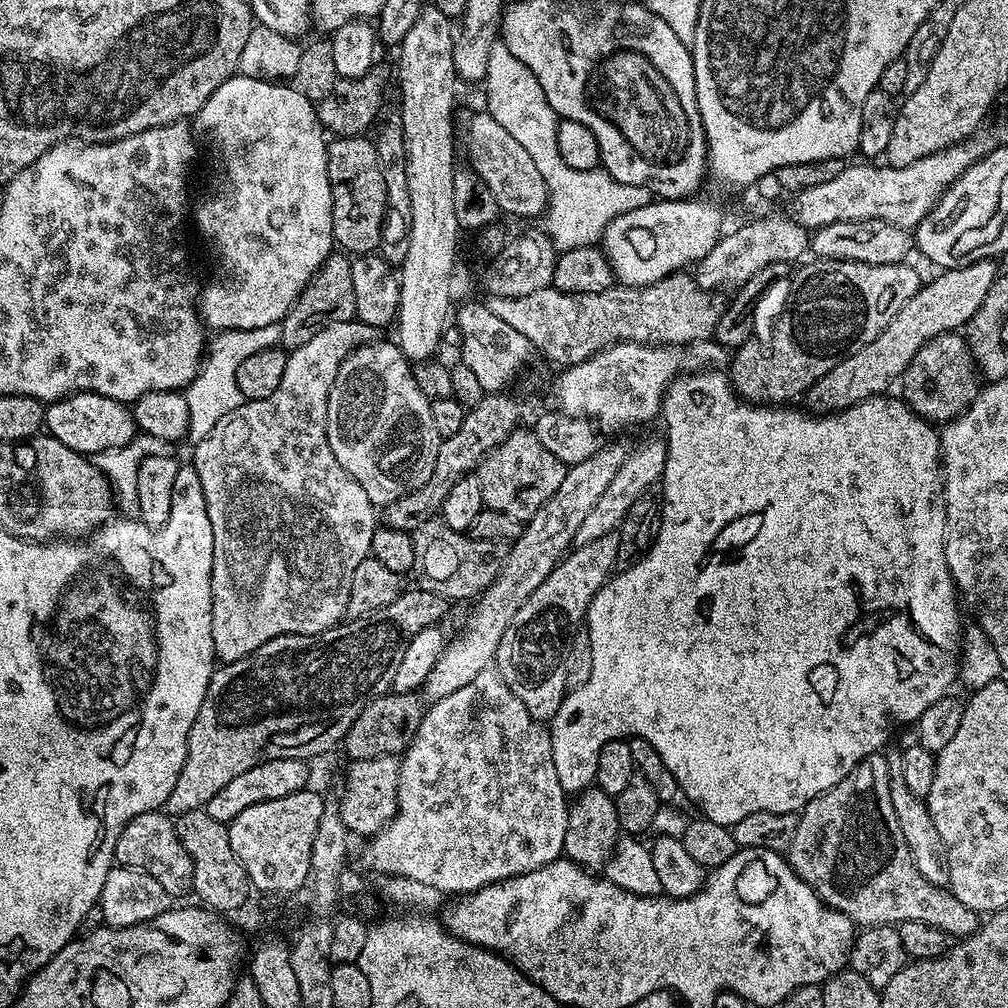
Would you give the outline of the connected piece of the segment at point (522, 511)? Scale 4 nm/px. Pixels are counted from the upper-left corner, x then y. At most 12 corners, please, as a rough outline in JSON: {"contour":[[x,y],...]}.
{"contour":[[520,426],[474,474],[486,508],[527,522],[566,465]]}

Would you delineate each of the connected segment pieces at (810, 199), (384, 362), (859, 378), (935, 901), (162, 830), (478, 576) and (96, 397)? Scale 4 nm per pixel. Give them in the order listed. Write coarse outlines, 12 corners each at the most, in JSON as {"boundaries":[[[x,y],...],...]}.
{"boundaries":[[[980,138],[910,166],[846,166],[795,193],[806,230],[915,229],[986,151]],[[395,343],[338,366],[326,434],[374,506],[426,485],[441,438]],[[997,261],[943,269],[858,354],[806,393],[816,414],[885,395],[943,332],[963,329]],[[887,755],[798,816],[789,867],[865,928],[978,928],[910,858]],[[138,814],[118,834],[117,865],[189,895],[192,859],[173,817]],[[443,519],[411,533],[415,583],[445,600],[479,597],[509,543]],[[73,392],[44,409],[62,446],[95,454],[138,435],[125,401]]]}

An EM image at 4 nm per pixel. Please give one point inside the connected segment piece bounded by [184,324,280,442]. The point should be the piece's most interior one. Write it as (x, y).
(211, 395)

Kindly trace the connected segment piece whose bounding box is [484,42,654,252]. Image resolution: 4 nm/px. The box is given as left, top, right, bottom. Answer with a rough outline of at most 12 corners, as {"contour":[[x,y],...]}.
{"contour":[[503,42],[490,46],[486,111],[548,187],[557,250],[595,245],[653,203],[642,186],[562,162],[557,114]]}

